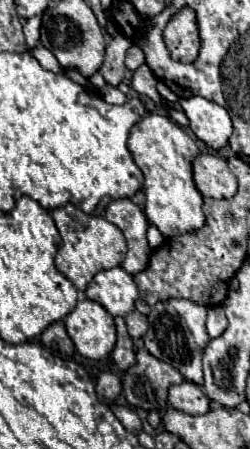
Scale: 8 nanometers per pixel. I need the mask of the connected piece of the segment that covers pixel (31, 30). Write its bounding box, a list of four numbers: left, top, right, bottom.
[23,16,41,48]

